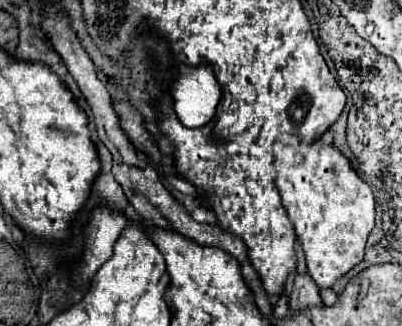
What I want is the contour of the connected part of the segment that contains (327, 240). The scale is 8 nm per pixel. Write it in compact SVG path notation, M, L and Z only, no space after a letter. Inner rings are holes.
M298 137L280 145L286 145L284 155L276 161L276 185L282 203L302 243L308 273L320 289L332 287L336 279L364 259L364 245L376 217L374 193L334 145L326 145L322 139L306 143Z

